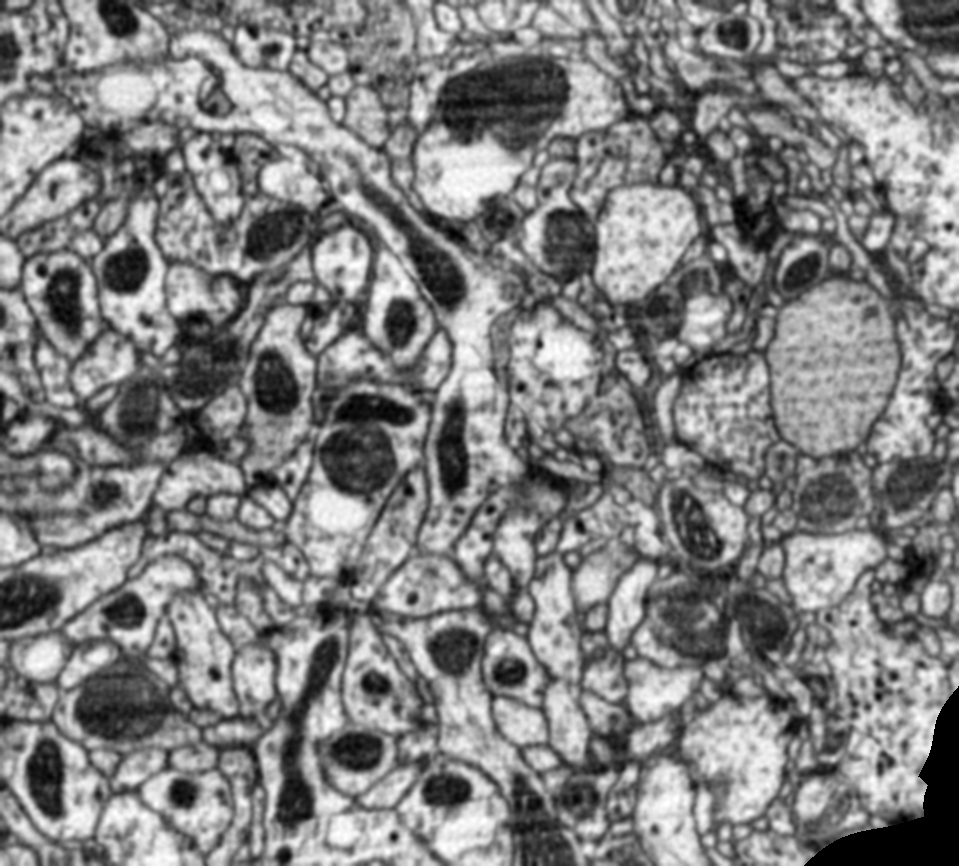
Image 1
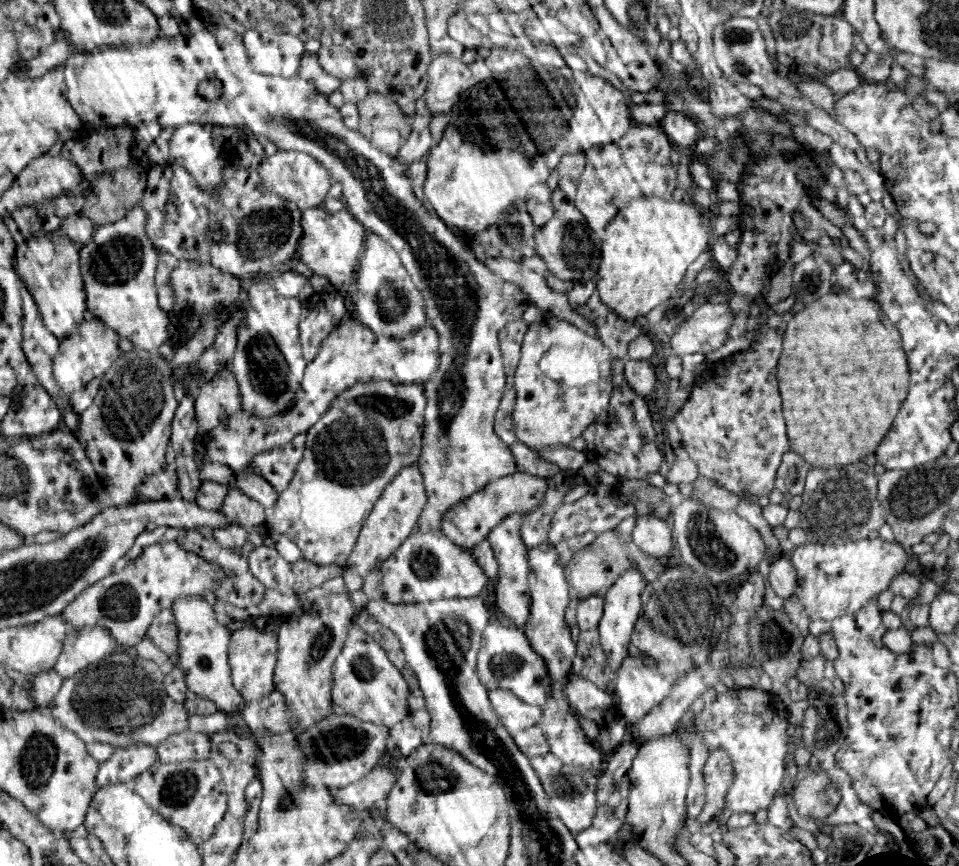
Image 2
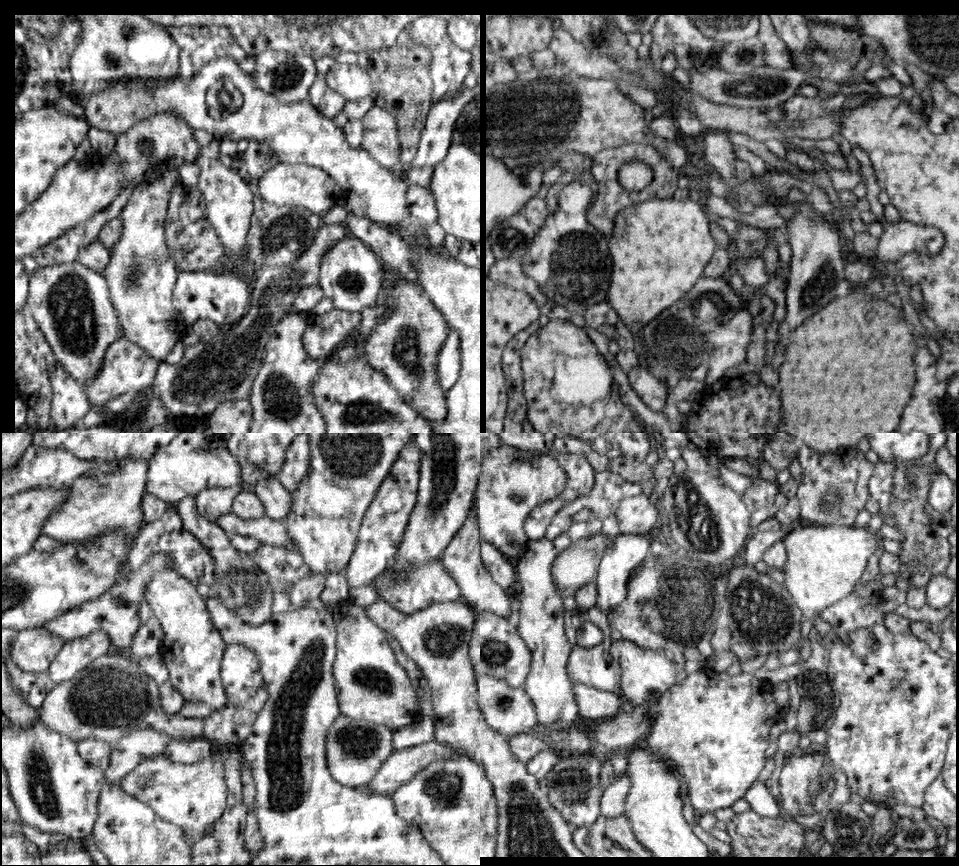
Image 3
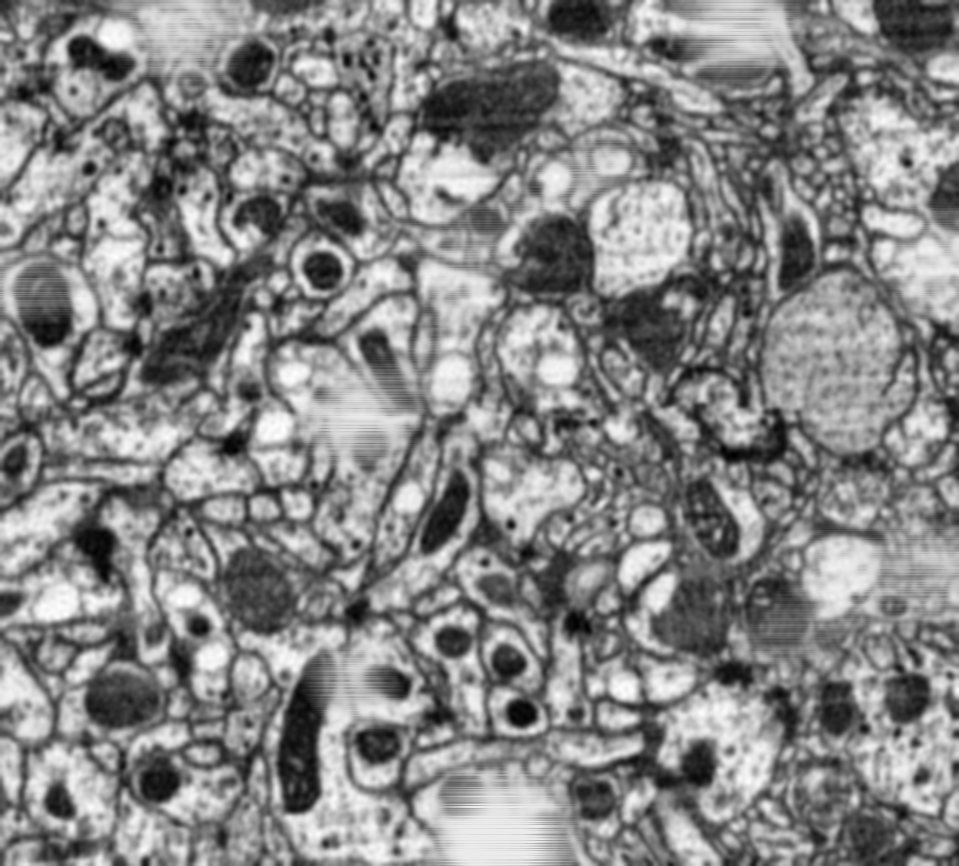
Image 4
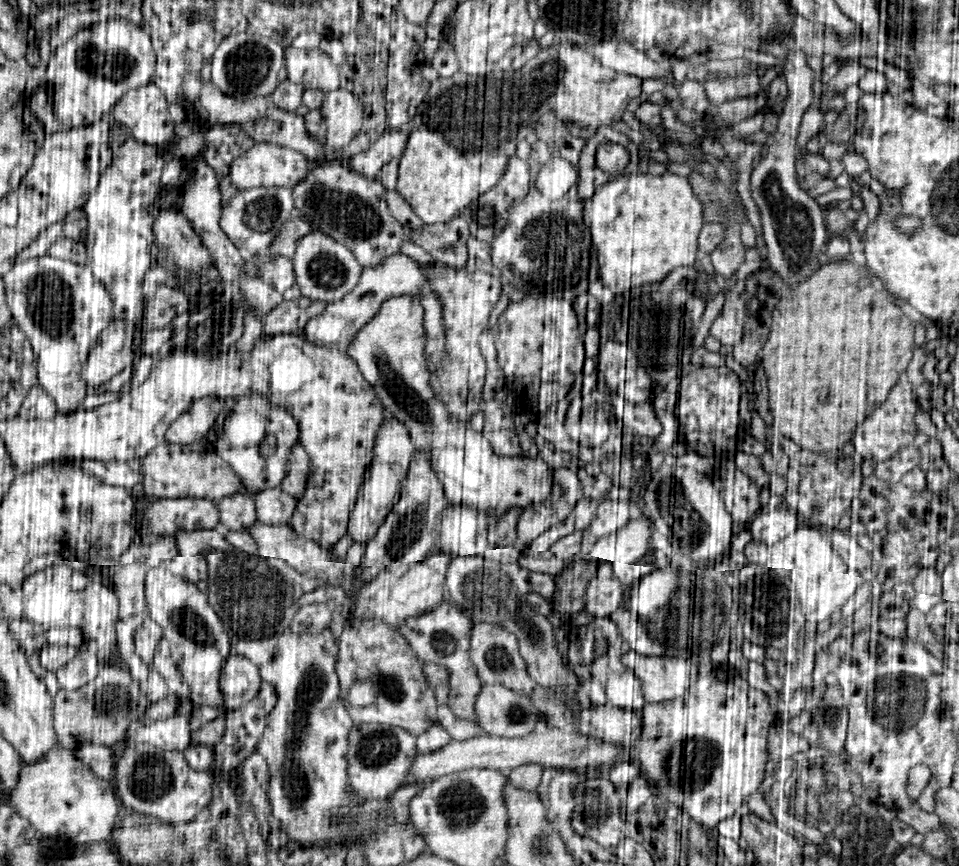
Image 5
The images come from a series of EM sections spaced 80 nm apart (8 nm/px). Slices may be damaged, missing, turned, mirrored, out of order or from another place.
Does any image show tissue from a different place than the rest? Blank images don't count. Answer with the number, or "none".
none

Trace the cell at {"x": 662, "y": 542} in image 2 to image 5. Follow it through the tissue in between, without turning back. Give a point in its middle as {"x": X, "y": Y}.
{"x": 612, "y": 515}

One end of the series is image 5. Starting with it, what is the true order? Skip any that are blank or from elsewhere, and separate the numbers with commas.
5, 4, 3, 1, 2

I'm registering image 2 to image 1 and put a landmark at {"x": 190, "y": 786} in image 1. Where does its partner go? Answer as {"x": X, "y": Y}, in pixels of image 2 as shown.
{"x": 182, "y": 778}

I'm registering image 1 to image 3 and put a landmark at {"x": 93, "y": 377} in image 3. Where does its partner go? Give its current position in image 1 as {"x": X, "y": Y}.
{"x": 87, "y": 371}

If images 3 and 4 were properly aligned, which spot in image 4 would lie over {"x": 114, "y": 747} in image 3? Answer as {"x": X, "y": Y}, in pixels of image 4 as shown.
{"x": 129, "y": 749}

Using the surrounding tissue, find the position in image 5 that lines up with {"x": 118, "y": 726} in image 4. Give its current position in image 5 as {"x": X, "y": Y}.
{"x": 115, "y": 727}

